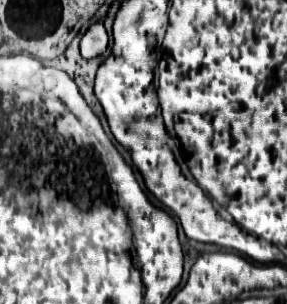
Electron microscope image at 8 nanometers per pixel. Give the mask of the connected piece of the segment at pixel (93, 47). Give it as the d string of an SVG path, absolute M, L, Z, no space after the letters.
M91 24L89 30L85 32L85 36L81 38L81 56L85 60L103 56L109 44L109 36L103 24Z

